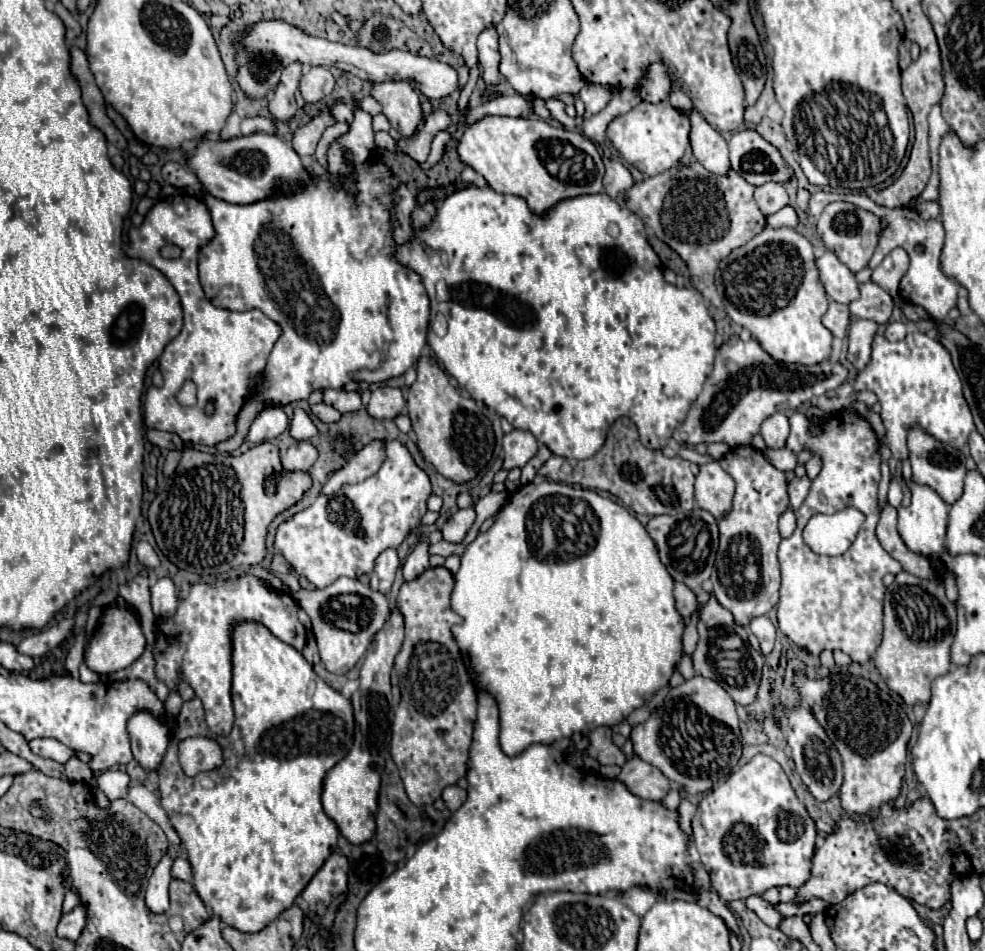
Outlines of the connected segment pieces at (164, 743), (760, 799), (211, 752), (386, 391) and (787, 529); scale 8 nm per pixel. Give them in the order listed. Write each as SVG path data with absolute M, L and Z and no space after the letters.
M138 710L126 724L132 754L144 770L156 770L168 748L170 728L164 716L154 716L150 710Z
M756 754L730 778L706 794L692 820L694 846L710 874L714 890L726 900L766 892L774 886L800 888L810 876L816 846L816 826L796 798L782 766L770 756Z
M206 738L184 740L178 748L182 770L188 776L196 776L198 772L218 768L218 764L222 764L222 750L218 744L208 744Z
M382 386L372 392L372 398L368 402L368 414L372 418L392 420L404 412L404 404L406 404L406 400L404 400L400 388Z
M788 508L779 519L779 532L782 538L788 538L796 529L796 518L792 508Z

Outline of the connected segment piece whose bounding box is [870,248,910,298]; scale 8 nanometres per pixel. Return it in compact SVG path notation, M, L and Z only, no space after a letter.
M894 248L882 262L880 266L872 272L870 280L876 282L880 288L884 288L892 298L898 296L898 284L902 276L908 270L908 254L902 248Z

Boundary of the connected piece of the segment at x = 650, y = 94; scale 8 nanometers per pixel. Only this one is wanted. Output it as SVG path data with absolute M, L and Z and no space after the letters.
M652 62L646 70L646 78L640 86L640 94L648 102L666 100L670 92L670 76L662 62Z

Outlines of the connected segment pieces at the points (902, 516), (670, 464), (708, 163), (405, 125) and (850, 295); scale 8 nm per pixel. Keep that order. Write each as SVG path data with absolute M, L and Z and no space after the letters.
M909 460L902 461L902 474L905 482L910 486L912 492L912 500L910 506L900 506L898 508L898 532L904 540L904 544L920 554L920 556L934 556L934 554L942 554L946 550L944 540L946 540L946 522L948 522L948 510L950 506L928 486L920 486L912 481L909 477L909 471L912 471Z
M620 418L612 424L602 450L588 460L572 460L562 456L552 456L542 468L544 478L580 484L590 490L606 490L620 498L620 502L634 510L636 514L678 514L688 512L694 506L694 478L698 474L698 464L686 462L680 456L666 458L660 450L648 450L638 438L638 430L628 418Z
M692 108L688 112L690 118L690 146L696 156L696 160L708 170L708 172L728 172L730 160L728 160L728 144L726 140L712 128L702 114Z
M408 80L380 82L372 88L372 96L382 102L390 126L398 130L398 134L404 138L412 138L418 130L418 124L422 122L422 108L418 96L414 96L412 92L414 88Z
M826 250L818 260L816 266L820 270L820 280L826 288L826 294L840 304L850 304L852 300L860 298L858 290L858 280L856 276L842 264L834 252Z

